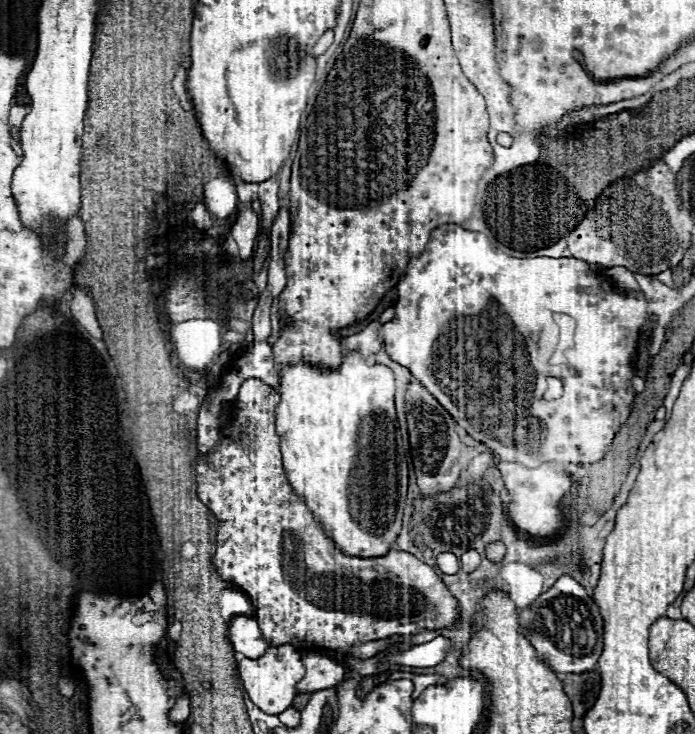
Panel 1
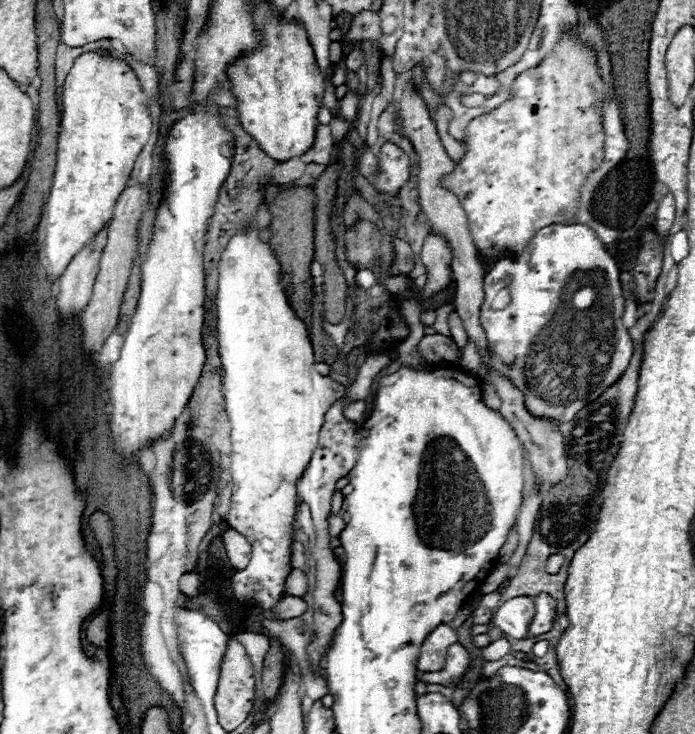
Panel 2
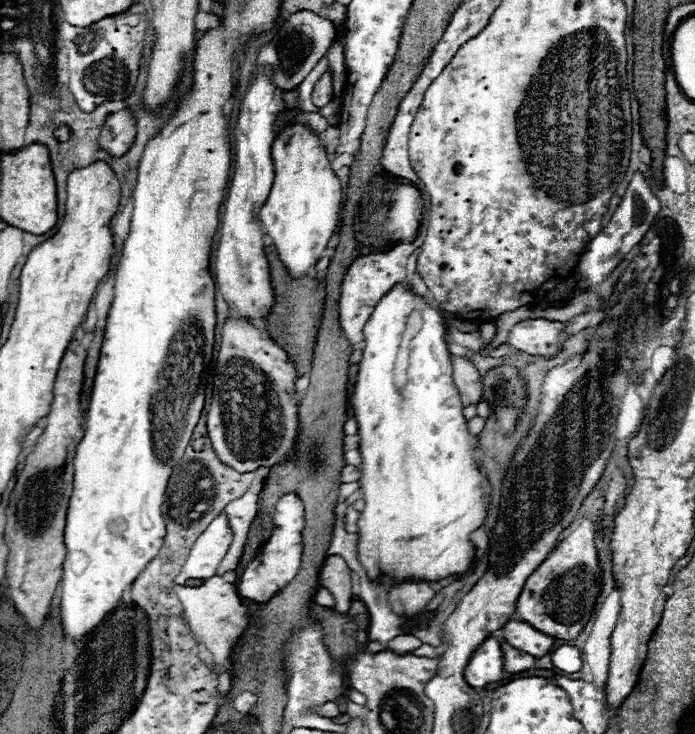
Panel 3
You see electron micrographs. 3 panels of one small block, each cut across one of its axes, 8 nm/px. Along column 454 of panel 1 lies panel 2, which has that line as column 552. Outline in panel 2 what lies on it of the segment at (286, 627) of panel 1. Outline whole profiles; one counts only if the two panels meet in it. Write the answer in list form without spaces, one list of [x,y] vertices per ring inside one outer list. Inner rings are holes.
[[[548,594],[536,596],[534,606],[536,606],[536,614],[530,622],[528,636],[540,636],[540,634],[552,630],[552,622],[554,622],[554,614],[556,614],[556,602]]]

